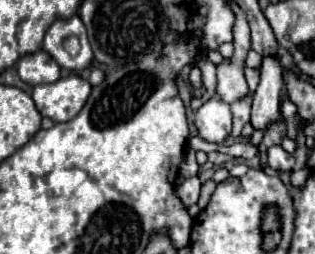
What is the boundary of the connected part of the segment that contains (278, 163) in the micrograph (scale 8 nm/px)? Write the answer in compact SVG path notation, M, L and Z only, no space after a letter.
M274 145L268 149L268 165L274 171L292 171L294 157L290 153L286 153L280 145Z

